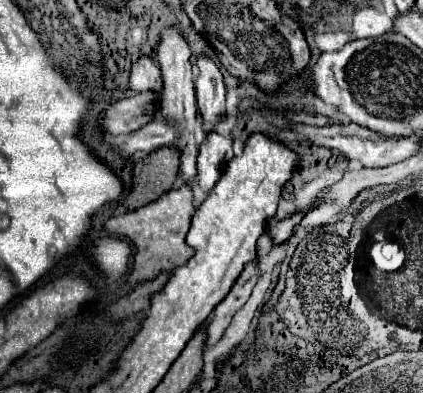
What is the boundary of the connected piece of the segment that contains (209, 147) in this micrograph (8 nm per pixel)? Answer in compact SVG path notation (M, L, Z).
M210 133L204 139L198 153L198 183L204 193L210 193L210 189L216 185L216 181L220 179L224 167L232 157L234 153L230 137Z

